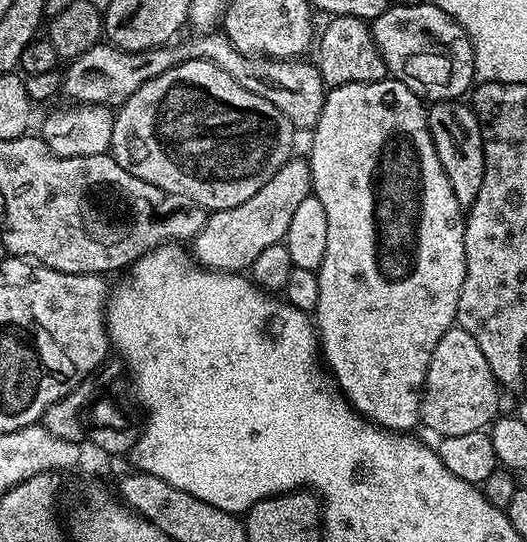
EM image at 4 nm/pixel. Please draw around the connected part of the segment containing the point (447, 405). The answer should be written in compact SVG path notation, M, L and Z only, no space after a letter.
M451 327L436 343L428 363L426 386L422 388L420 421L439 438L448 435L468 435L468 431L485 430L499 416L500 386L488 367L488 359L468 331Z

